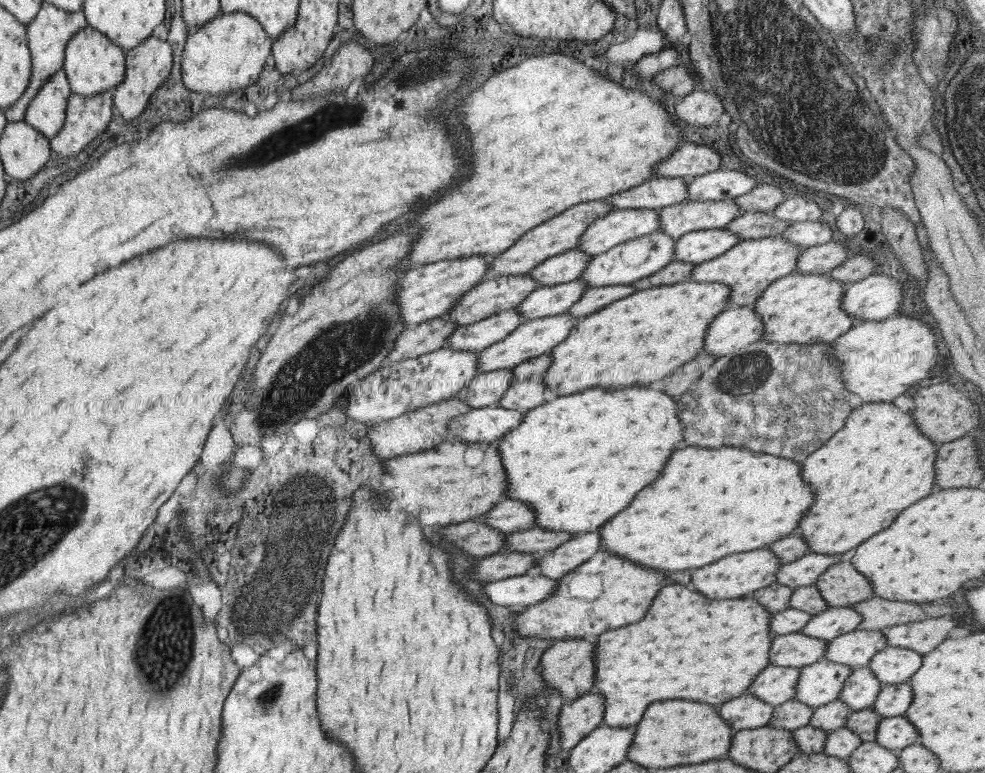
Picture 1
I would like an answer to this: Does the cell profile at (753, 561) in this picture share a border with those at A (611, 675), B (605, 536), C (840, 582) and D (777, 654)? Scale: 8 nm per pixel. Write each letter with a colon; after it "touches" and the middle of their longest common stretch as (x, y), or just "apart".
A: touches (720, 598)
B: touches (727, 555)
C: apart
D: apart

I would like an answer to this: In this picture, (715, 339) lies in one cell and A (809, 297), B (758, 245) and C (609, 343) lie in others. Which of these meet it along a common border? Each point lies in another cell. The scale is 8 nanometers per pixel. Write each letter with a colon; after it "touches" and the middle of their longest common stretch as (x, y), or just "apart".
A: touches (759, 318)
B: touches (739, 305)
C: touches (706, 327)

